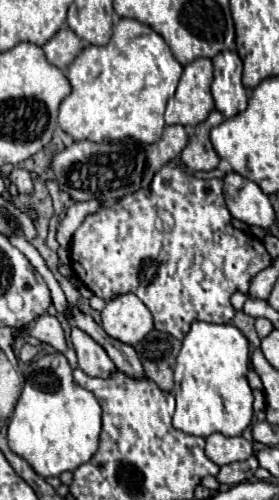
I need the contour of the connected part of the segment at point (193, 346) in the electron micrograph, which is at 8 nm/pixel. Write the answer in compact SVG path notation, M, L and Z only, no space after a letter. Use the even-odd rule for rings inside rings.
M194 322L190 332L186 334L182 342L182 350L176 360L174 368L173 393L176 400L172 424L176 430L182 430L184 434L192 436L210 436L214 432L220 432L224 436L240 436L246 426L252 422L252 390L246 380L250 364L250 350L248 350L248 340L244 334L232 326L232 324L208 324L208 322Z

